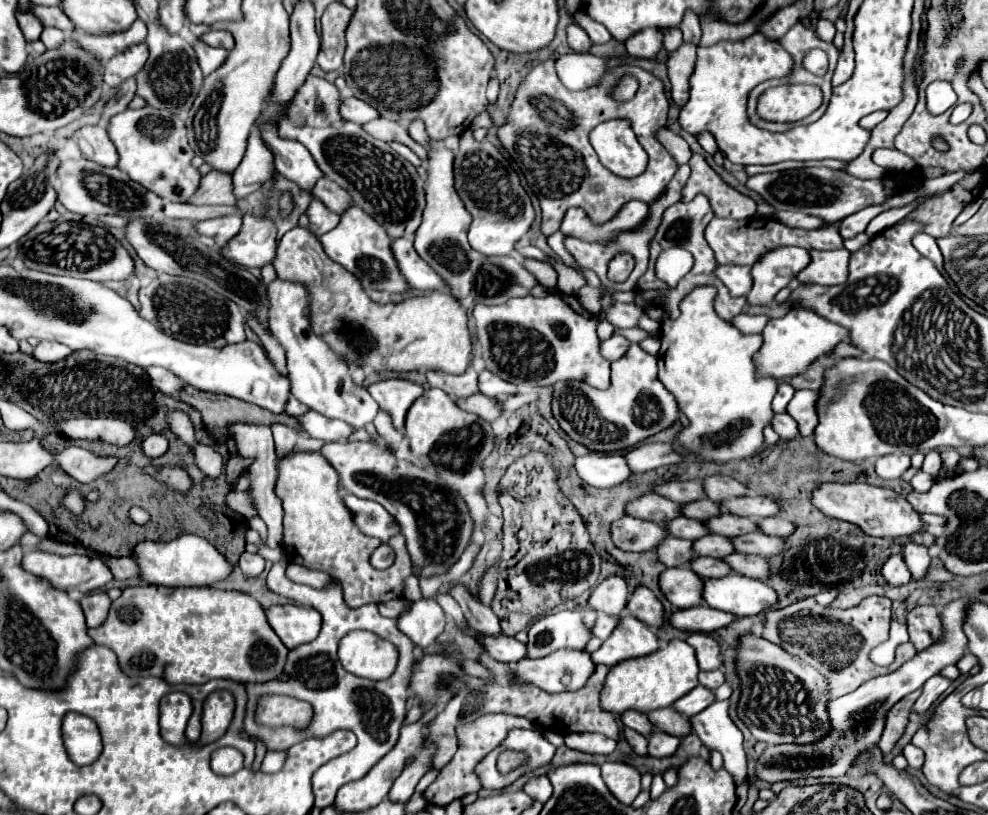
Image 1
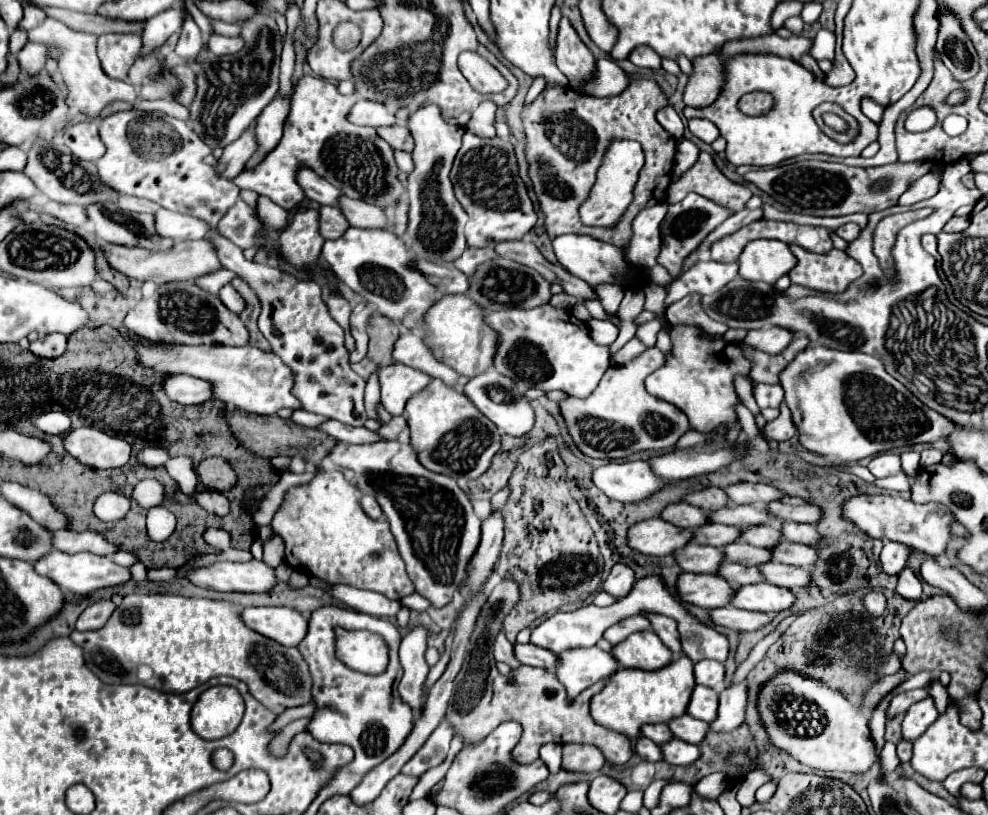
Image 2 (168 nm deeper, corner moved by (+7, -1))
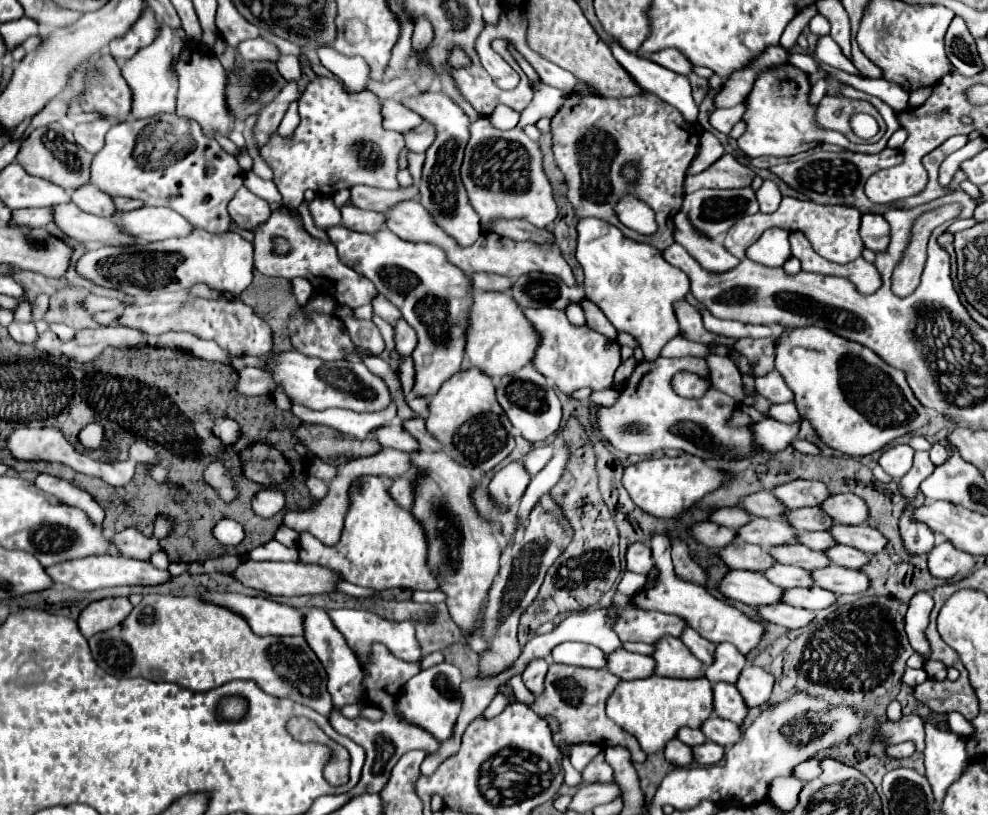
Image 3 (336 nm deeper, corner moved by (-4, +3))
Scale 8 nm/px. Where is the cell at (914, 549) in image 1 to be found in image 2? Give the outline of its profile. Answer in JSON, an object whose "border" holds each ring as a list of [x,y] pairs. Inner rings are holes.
{"border":[[[905,567],[901,573],[899,573],[899,581],[897,581],[897,593],[905,599],[913,599],[913,601],[919,601],[921,599],[921,579],[919,575],[911,569],[911,567]]]}

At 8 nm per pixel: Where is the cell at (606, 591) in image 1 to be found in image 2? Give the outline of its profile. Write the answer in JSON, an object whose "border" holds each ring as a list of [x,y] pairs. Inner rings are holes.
{"border":[[[615,565],[611,569],[611,573],[609,573],[609,577],[603,581],[601,591],[609,593],[615,599],[621,599],[621,597],[625,597],[631,591],[633,583],[635,583],[633,571],[627,565]]]}

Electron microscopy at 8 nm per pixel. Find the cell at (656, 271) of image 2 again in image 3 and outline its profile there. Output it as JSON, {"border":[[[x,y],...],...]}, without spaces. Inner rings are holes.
{"border":[[[688,293],[688,303],[694,305],[702,317],[704,317],[704,327],[710,331],[710,333],[716,333],[716,335],[722,335],[722,337],[732,337],[732,339],[742,339],[742,337],[752,337],[752,339],[758,339],[758,337],[770,337],[770,327],[766,325],[748,325],[748,323],[740,323],[740,321],[722,321],[722,319],[716,319],[712,317],[694,297],[692,293]]]}

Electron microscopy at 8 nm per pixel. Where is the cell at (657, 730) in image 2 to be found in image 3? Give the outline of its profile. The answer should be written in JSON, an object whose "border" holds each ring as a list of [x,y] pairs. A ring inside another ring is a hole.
{"border":[[[680,729],[678,733],[678,739],[690,747],[696,747],[696,745],[702,745],[706,743],[706,735],[700,731],[700,729]]]}

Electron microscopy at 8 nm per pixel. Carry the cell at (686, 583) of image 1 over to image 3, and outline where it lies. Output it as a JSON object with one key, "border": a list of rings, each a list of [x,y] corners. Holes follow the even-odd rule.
{"border":[[[730,571],[720,583],[720,591],[730,599],[756,607],[780,603],[784,593],[782,587],[772,585],[762,573],[756,571]]]}

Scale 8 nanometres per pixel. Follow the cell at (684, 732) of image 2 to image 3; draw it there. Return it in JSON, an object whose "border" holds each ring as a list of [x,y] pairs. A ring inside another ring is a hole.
{"border":[[[710,717],[704,725],[702,725],[702,731],[704,735],[722,745],[722,747],[730,747],[730,745],[736,745],[738,741],[742,741],[742,731],[736,723],[732,721],[726,721],[726,719],[720,719],[720,717]]]}

